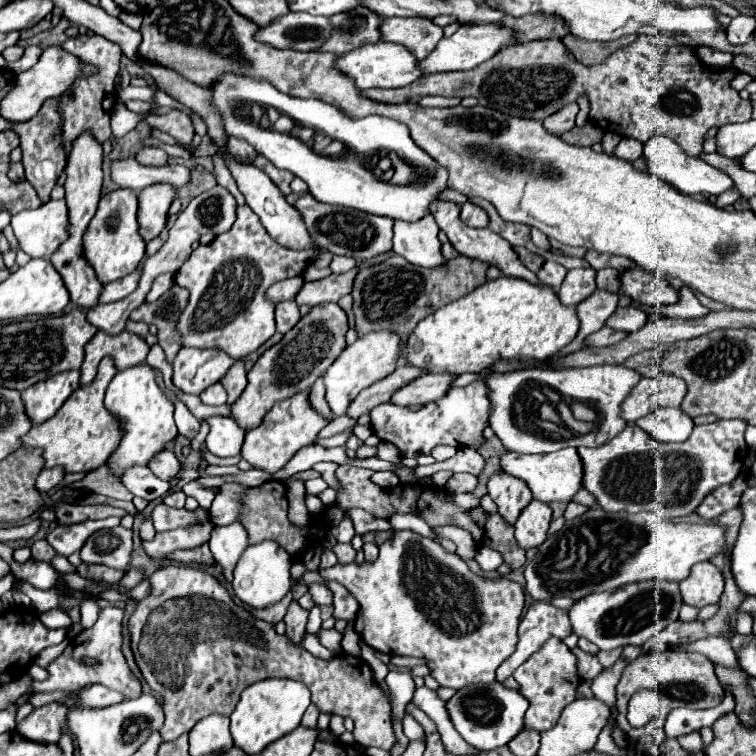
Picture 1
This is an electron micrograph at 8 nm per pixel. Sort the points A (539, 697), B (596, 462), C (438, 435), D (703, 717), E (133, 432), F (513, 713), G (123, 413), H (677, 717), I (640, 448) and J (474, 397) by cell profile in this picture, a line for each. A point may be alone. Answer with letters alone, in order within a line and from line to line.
A
B I
C J
D H
E G
F

